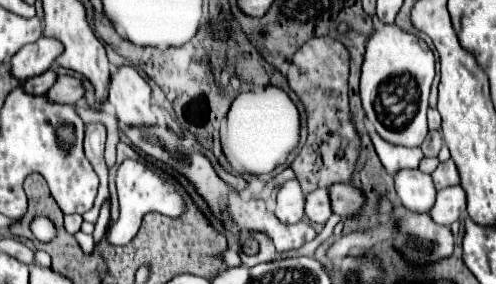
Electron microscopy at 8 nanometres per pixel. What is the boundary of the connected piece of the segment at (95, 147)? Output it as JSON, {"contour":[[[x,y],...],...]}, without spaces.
{"contour":[[[86,123],[84,153],[86,153],[86,159],[90,161],[92,169],[100,177],[100,189],[98,189],[98,197],[94,201],[94,207],[84,213],[84,221],[90,221],[90,223],[98,221],[100,207],[104,205],[104,201],[110,199],[110,193],[108,193],[108,167],[104,163],[104,141],[106,141],[106,127],[102,123]]]}

